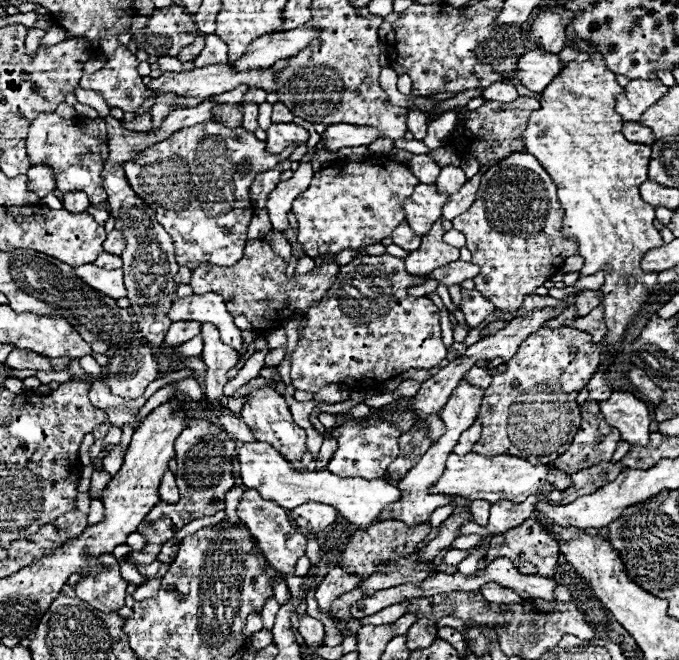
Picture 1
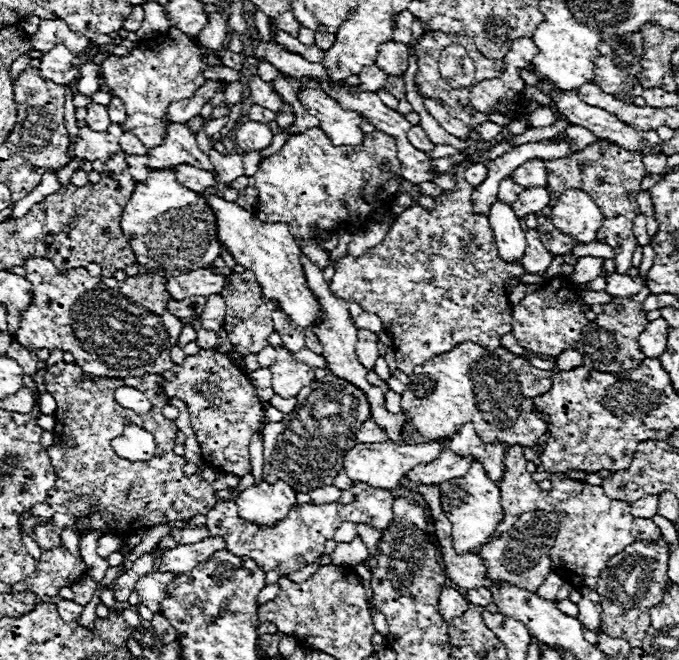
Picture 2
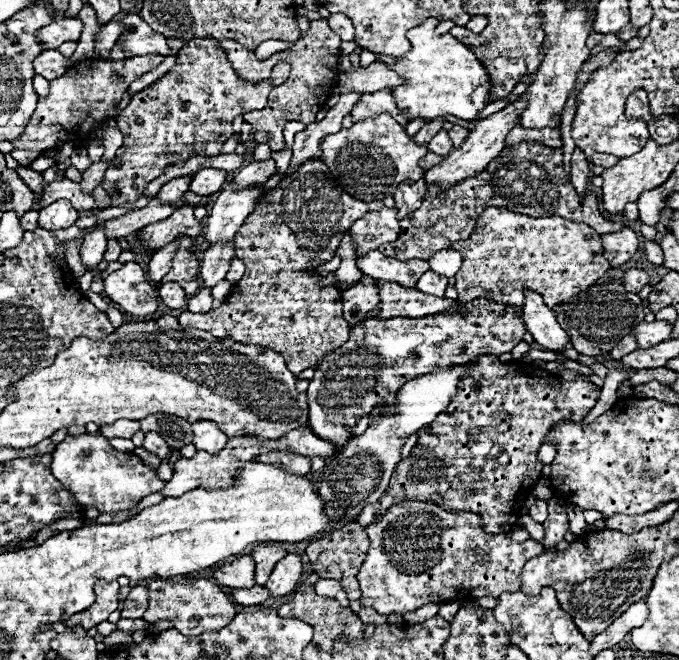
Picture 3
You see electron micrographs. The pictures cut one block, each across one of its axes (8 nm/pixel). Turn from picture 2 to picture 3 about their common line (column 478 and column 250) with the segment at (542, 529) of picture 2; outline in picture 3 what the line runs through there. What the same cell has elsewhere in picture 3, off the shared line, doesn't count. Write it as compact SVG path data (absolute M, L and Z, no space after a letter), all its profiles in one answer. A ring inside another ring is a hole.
M260 544L260 546L252 548L250 556L252 556L254 562L256 562L256 572L254 572L256 584L262 586L262 584L268 580L268 576L270 576L270 572L272 572L272 568L276 566L276 562L282 560L286 554L288 554L288 552L286 552L284 548L280 548L280 546L276 546L276 544L266 544L266 546Z

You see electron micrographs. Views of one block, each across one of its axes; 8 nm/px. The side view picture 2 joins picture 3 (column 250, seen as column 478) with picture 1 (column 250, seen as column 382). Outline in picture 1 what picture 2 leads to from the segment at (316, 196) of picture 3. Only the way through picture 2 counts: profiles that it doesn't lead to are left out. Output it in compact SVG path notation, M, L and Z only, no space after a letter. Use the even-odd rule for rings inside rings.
M254 240L246 242L244 256L234 264L232 268L218 268L214 264L200 264L200 268L192 270L192 290L196 294L204 292L216 292L224 296L226 310L232 316L244 314L254 332L270 334L272 330L278 330L284 326L286 320L290 320L296 312L308 312L308 308L324 296L324 292L332 286L336 280L336 274L340 270L340 264L336 262L334 256L322 256L322 266L310 270L308 274L294 274L286 276L286 266L284 262L266 240Z

